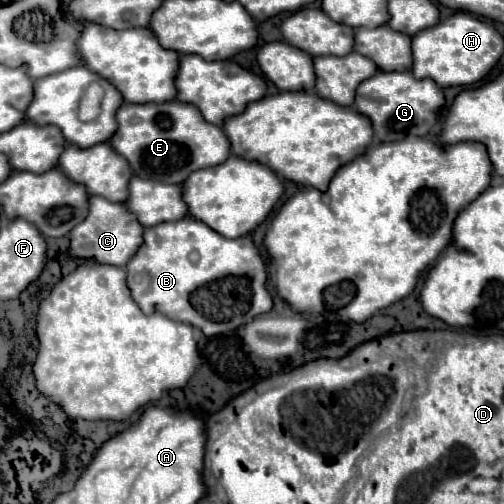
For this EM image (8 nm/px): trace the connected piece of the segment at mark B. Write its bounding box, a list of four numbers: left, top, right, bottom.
[126,217,272,335]

